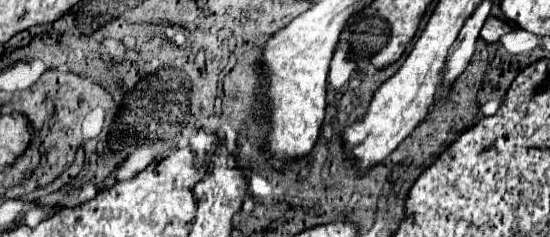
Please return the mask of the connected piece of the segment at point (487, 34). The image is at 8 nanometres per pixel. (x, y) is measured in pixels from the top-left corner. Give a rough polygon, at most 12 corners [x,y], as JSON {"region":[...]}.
{"region":[[488,17],[480,39],[496,43],[500,35],[512,31],[506,21]]}

